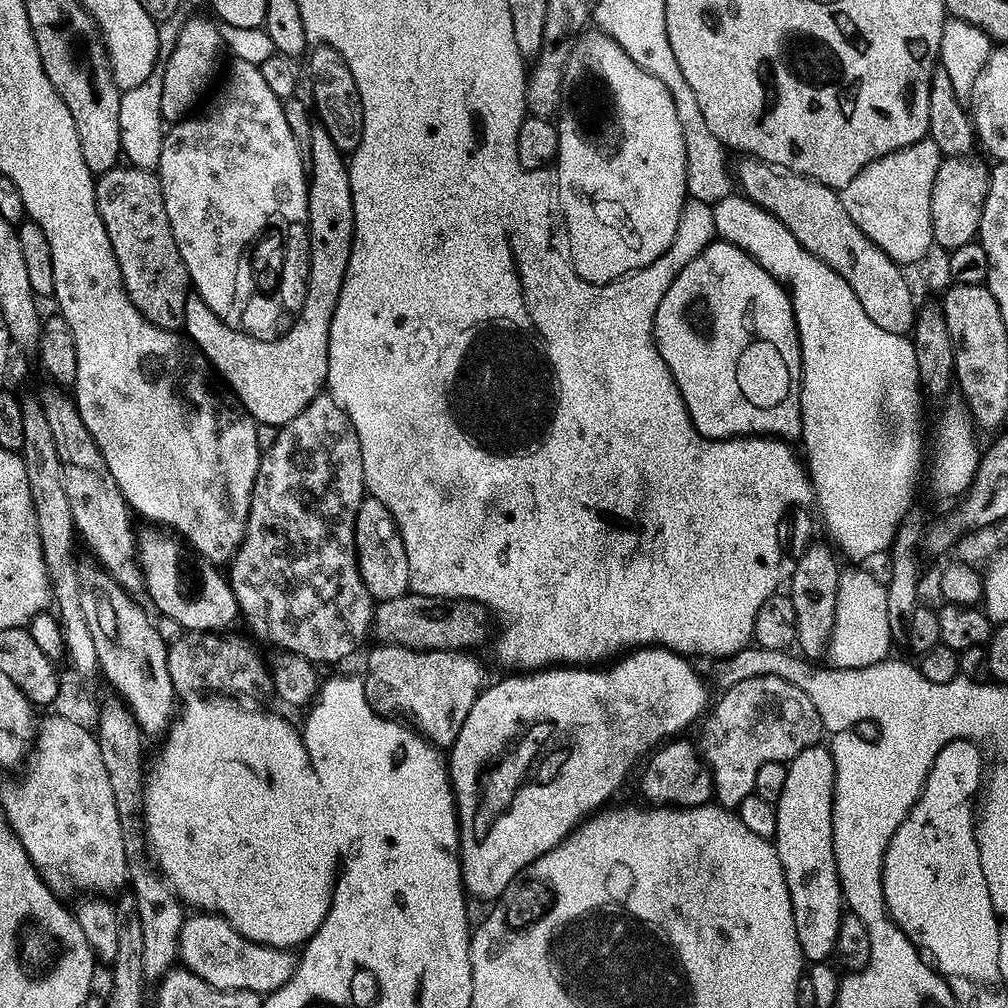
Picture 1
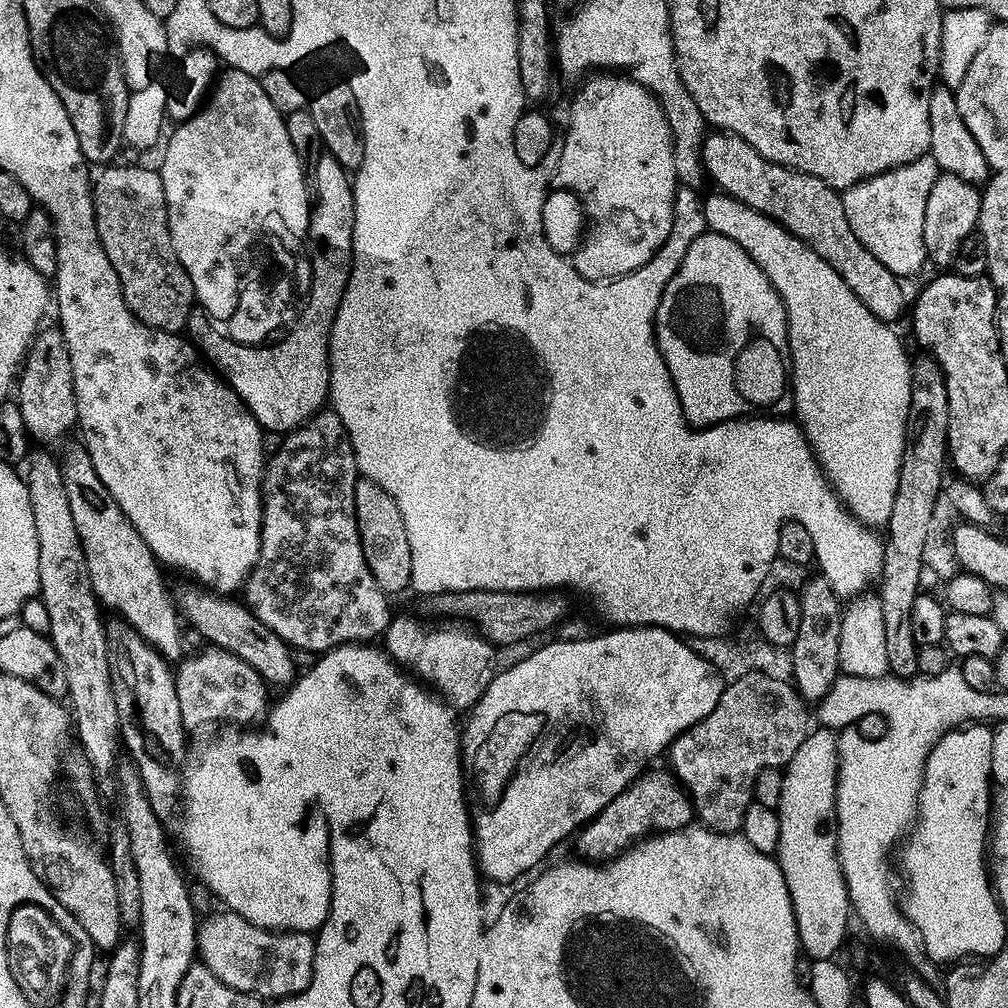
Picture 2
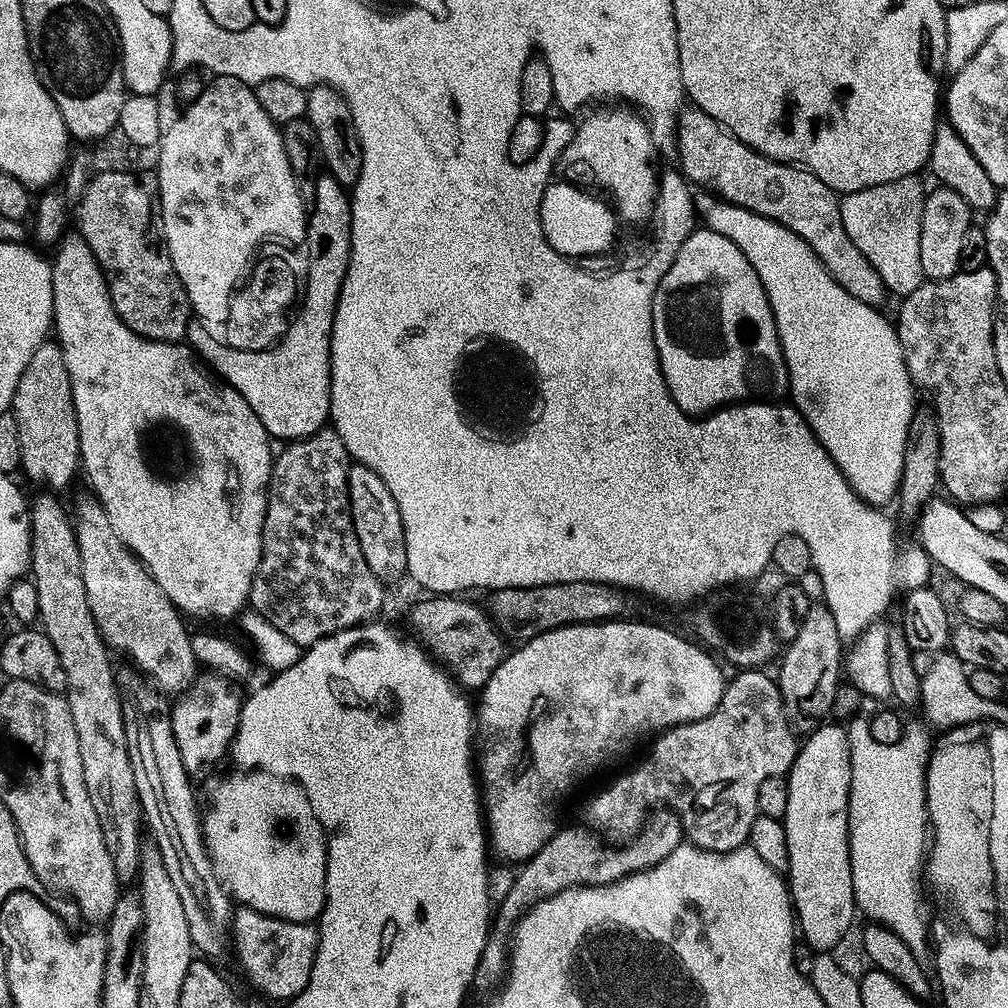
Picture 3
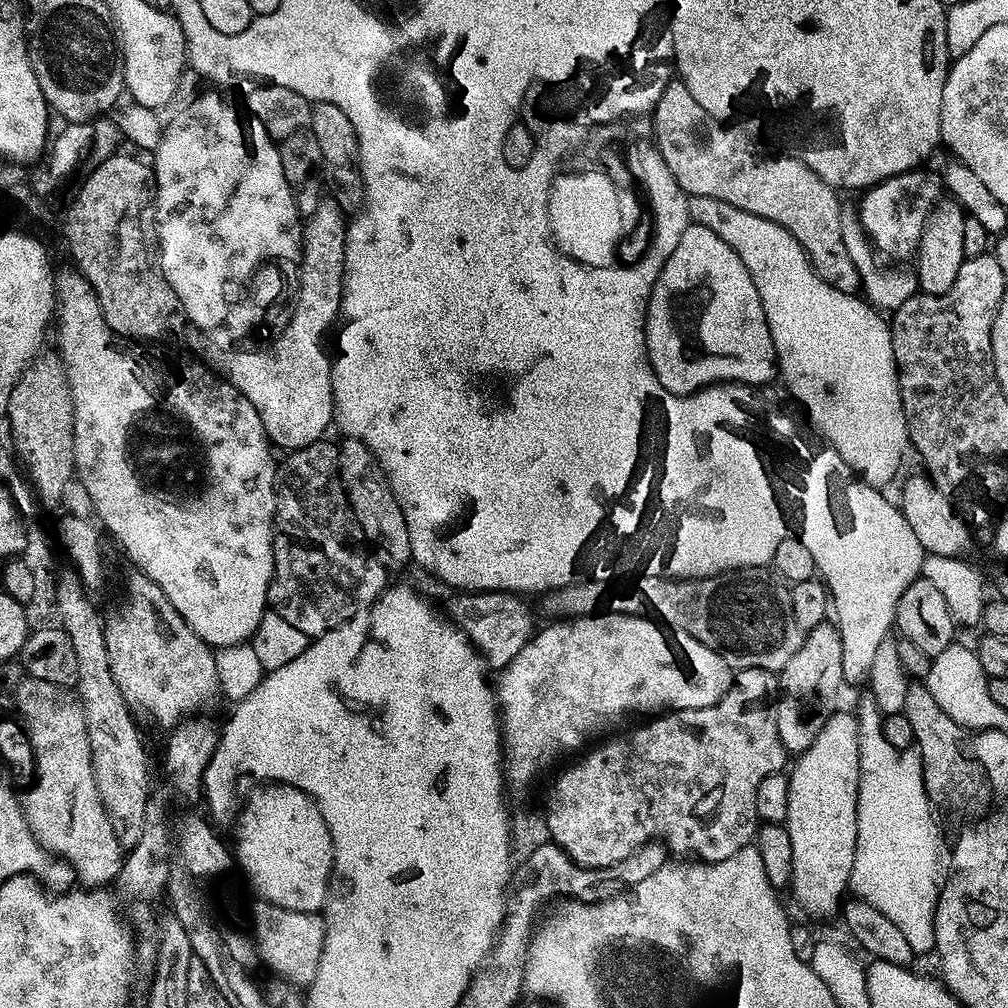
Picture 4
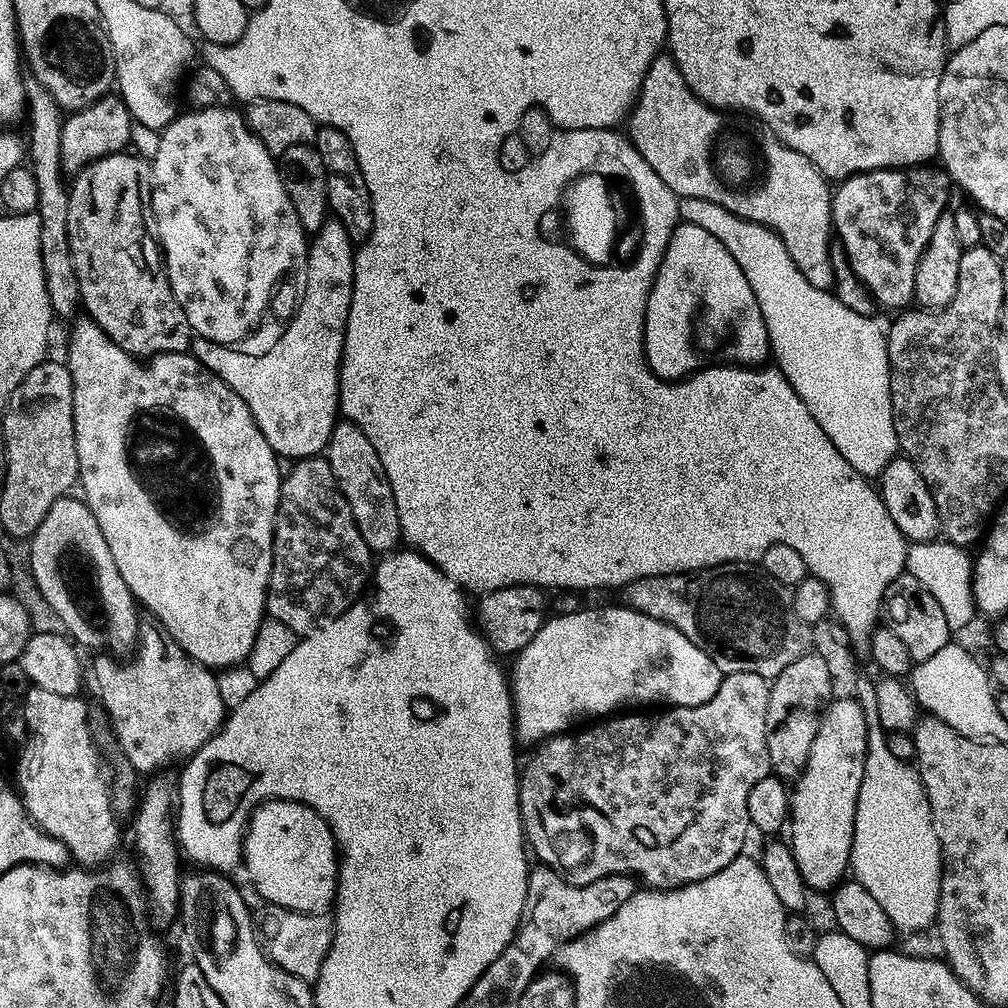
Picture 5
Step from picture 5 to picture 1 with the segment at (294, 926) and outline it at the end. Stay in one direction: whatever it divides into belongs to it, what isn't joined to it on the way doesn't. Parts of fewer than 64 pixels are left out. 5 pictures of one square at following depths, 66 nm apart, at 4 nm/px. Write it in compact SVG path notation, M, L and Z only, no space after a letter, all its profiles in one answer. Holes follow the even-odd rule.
M196 910L185 915L178 934L179 963L218 990L261 994L278 990L296 973L297 957L292 955L289 949L247 940L215 912Z

